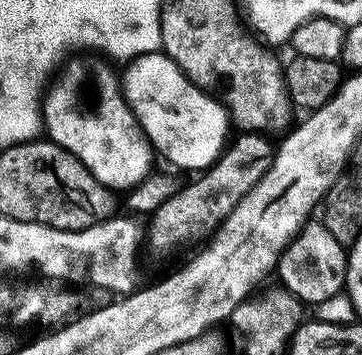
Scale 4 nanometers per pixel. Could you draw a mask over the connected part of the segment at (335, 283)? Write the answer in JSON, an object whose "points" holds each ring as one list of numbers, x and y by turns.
{"points":[[310,220,281,253,275,274,276,277,281,277,280,283,284,288,302,303,316,304,345,290,346,265,346,247,341,246,339,240,331,236,331,232,327,232,324,222]]}

